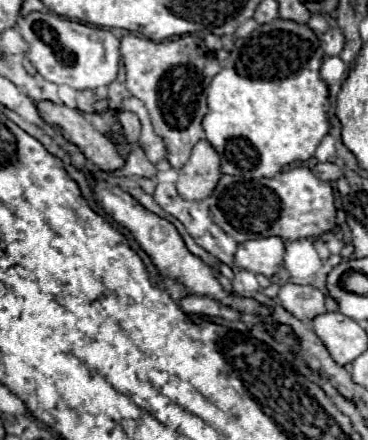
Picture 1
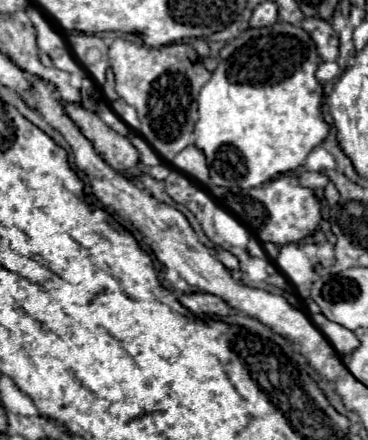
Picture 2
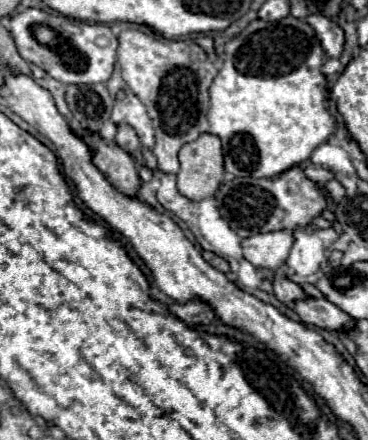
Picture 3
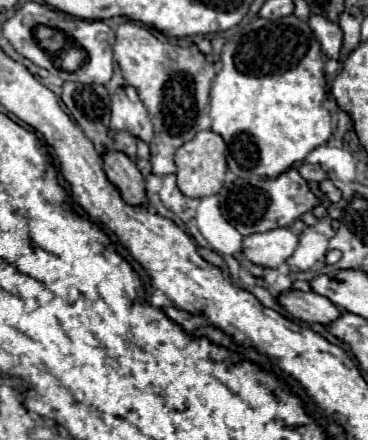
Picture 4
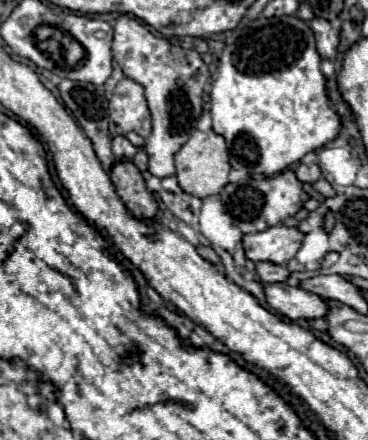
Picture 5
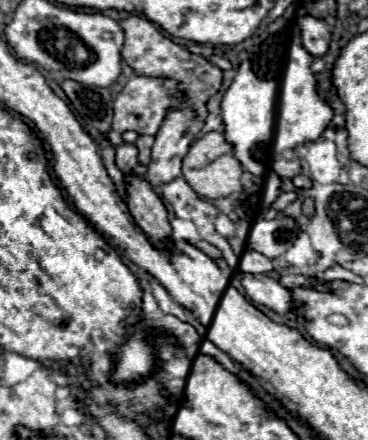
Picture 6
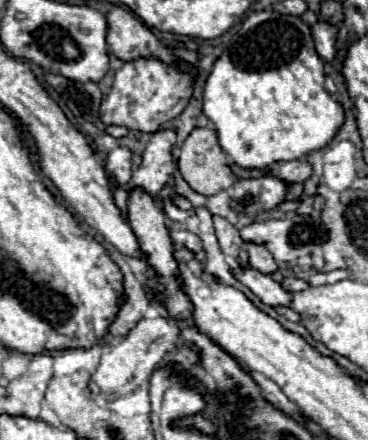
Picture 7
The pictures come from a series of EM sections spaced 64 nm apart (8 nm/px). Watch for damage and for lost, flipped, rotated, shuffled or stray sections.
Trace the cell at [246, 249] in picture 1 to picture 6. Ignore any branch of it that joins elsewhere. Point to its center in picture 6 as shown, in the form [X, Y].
[272, 238]

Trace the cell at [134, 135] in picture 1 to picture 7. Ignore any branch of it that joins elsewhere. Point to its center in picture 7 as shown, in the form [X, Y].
[119, 162]

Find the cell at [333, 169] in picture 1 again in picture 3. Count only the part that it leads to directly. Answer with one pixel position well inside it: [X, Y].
[315, 173]

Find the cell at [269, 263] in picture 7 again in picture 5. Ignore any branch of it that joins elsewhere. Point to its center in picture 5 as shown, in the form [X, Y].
[269, 272]

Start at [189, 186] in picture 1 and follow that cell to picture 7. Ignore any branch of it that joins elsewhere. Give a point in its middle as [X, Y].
[204, 165]

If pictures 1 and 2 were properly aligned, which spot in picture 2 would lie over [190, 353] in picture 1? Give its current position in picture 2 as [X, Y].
[197, 347]

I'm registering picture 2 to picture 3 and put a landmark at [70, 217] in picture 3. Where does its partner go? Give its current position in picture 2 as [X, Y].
[76, 212]

